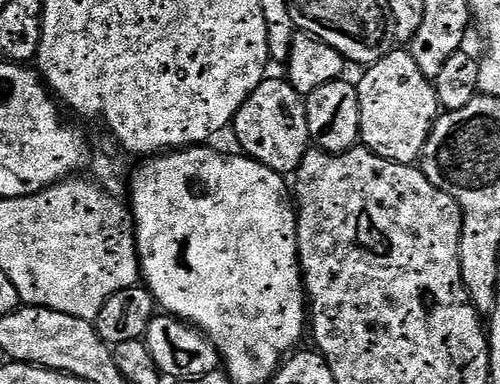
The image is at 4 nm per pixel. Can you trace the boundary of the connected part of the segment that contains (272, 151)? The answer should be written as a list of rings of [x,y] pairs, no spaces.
[[[267,77],[253,90],[251,97],[243,101],[239,113],[235,113],[232,131],[244,154],[286,177],[299,169],[303,157],[311,149],[305,99],[284,78]]]

